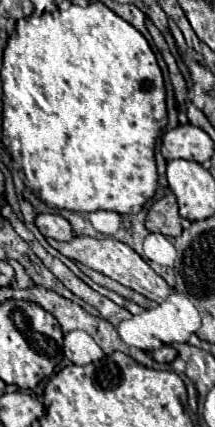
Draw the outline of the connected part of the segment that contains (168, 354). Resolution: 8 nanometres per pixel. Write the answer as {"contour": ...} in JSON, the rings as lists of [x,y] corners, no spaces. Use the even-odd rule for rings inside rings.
{"contour":[[[163,346],[157,352],[153,352],[151,356],[161,364],[171,364],[175,360],[175,356],[177,356],[177,350],[173,346]]]}

